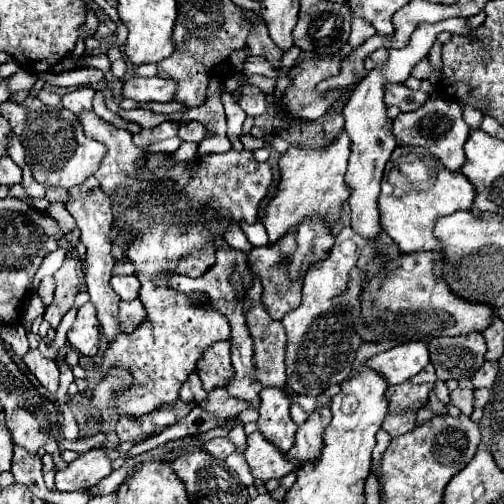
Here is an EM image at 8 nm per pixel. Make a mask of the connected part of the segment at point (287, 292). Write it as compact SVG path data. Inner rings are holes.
M270 266L270 272L262 272L260 284L264 288L262 292L262 304L268 310L268 316L272 320L282 320L284 314L296 310L300 304L300 288L302 282L290 282L288 274L278 266Z

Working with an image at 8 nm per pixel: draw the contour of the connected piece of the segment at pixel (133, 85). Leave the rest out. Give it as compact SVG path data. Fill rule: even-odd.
M158 76L130 78L122 86L122 98L130 98L136 102L170 102L174 92L176 92L176 82Z

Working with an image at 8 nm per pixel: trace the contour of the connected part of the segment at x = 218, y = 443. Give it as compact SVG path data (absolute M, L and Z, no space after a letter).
M224 436L224 438L212 438L212 440L208 440L204 444L204 450L208 454L214 454L214 458L222 458L224 460L226 456L230 456L236 450L236 446Z

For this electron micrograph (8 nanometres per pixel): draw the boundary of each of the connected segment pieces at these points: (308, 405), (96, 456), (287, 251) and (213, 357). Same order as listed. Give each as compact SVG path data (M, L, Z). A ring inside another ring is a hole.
M285 391L284 393L290 399L291 403L298 403L306 412L310 413L316 407L316 398L313 396L298 395L296 397L291 397Z
M96 448L86 454L80 454L74 462L68 464L66 470L58 470L56 486L60 492L88 490L96 486L102 478L106 478L110 472L112 472L112 466L106 456L106 450Z
M288 234L288 236L286 236L286 238L282 238L282 240L280 240L276 246L278 246L280 254L282 254L284 258L288 258L288 256L290 256L290 254L296 250L296 238L294 238L292 234Z
M216 342L210 346L202 360L198 362L198 376L202 380L202 388L212 392L216 388L226 388L232 380L232 366L230 366L230 342Z

